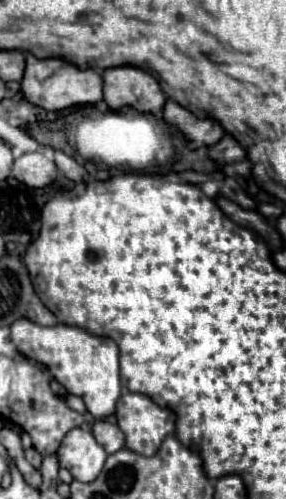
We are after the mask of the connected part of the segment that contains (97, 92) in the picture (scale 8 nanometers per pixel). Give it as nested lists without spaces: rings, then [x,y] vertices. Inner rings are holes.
[[[27,54],[21,92],[35,106],[41,106],[45,110],[63,110],[75,104],[99,102],[103,98],[103,82],[101,74],[95,70],[79,70],[77,66],[67,64],[67,60],[61,58],[35,58],[33,54]]]

